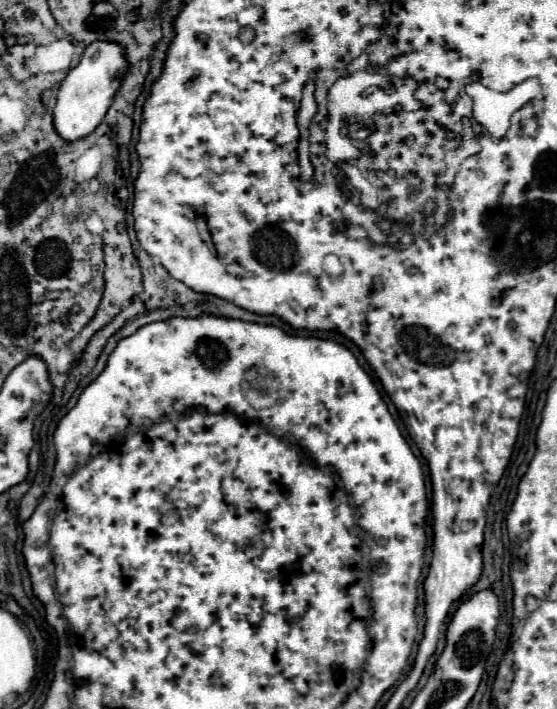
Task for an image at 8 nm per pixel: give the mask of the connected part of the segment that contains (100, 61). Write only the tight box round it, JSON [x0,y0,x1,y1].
[54,40,130,140]

